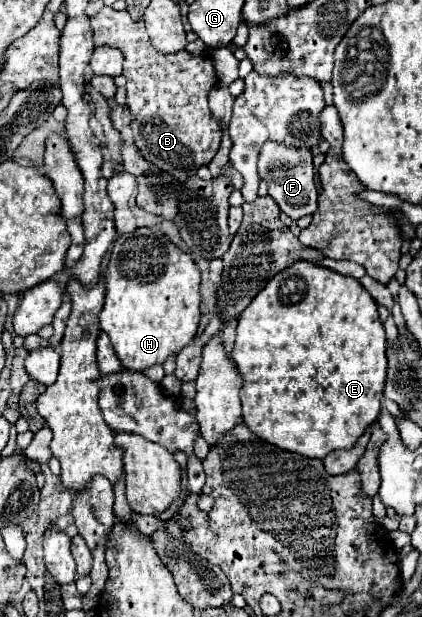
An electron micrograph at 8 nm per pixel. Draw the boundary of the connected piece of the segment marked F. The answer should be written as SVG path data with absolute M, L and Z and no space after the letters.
M266 143L266 147L262 147L258 171L268 183L268 193L272 195L272 199L294 221L304 215L312 215L318 209L318 191L314 183L310 151L298 151L294 147L278 147L278 143Z

